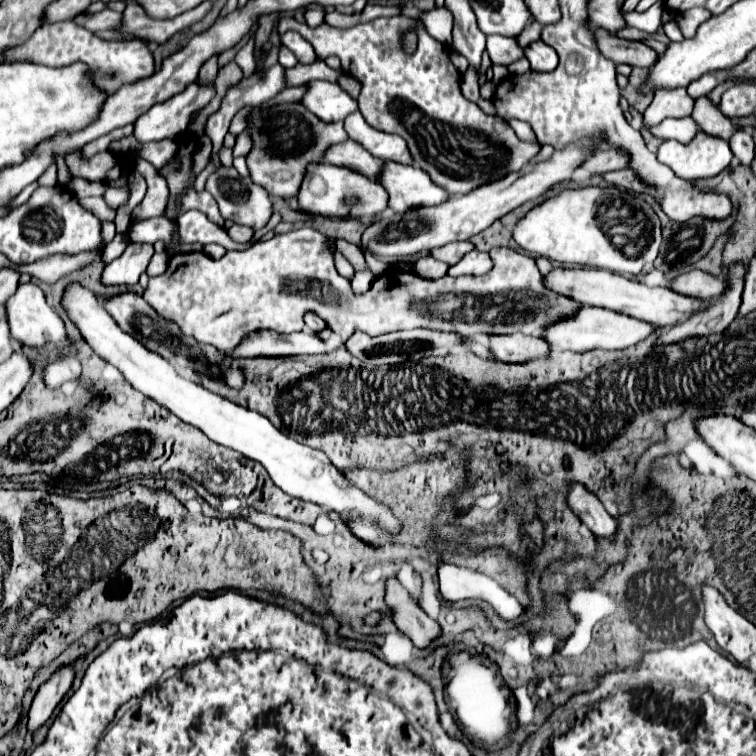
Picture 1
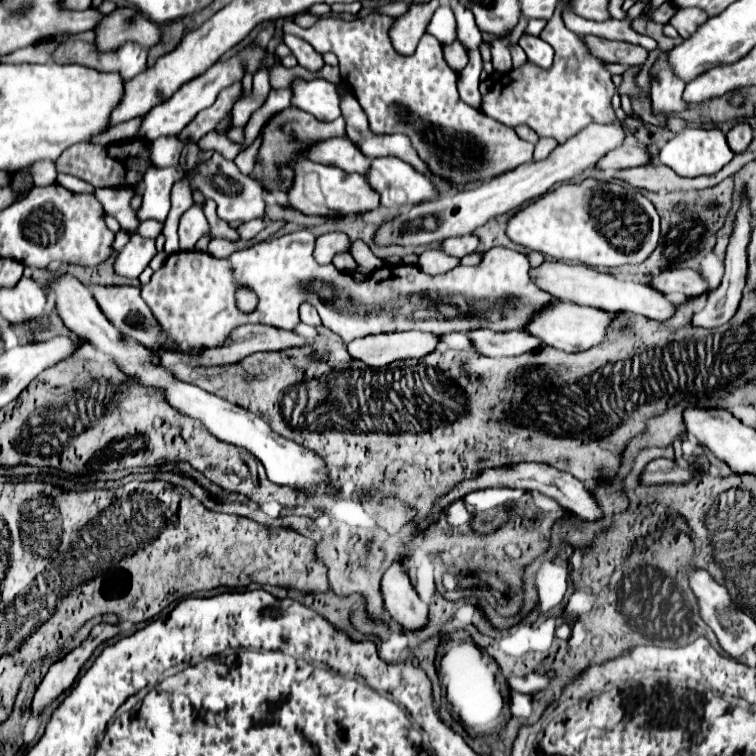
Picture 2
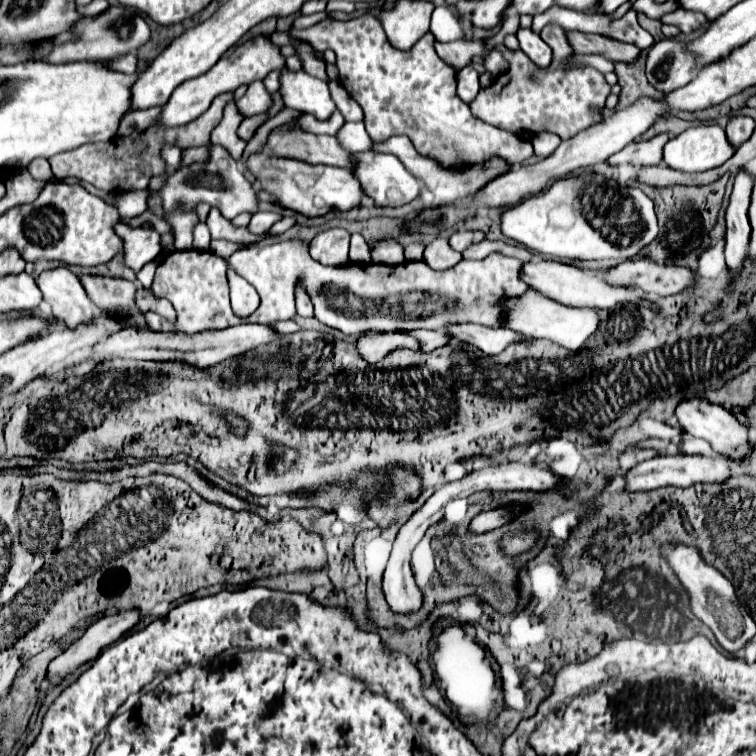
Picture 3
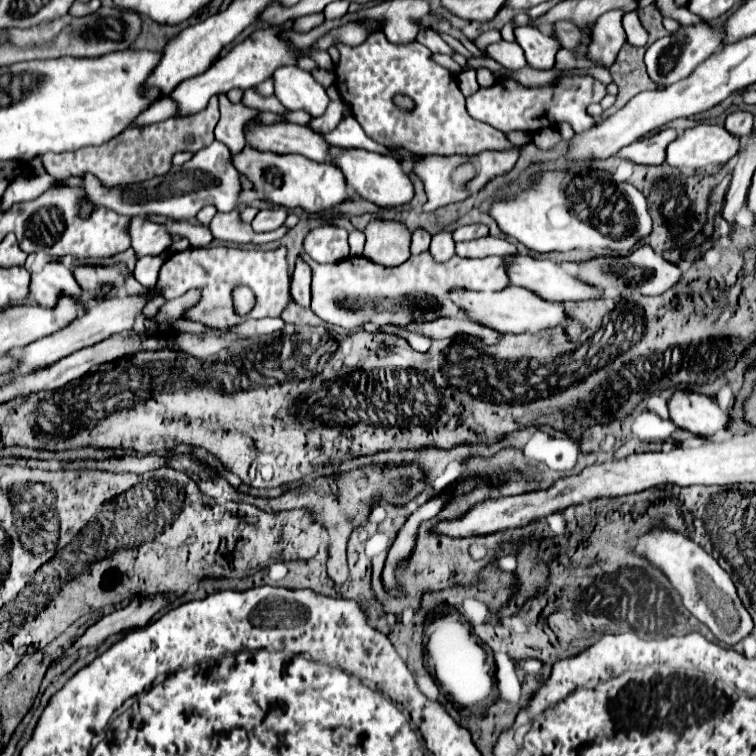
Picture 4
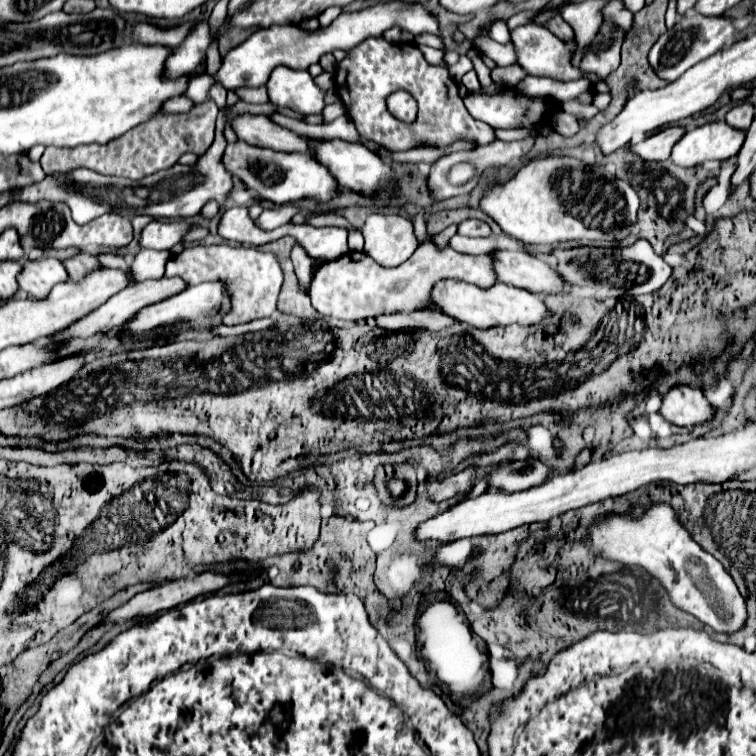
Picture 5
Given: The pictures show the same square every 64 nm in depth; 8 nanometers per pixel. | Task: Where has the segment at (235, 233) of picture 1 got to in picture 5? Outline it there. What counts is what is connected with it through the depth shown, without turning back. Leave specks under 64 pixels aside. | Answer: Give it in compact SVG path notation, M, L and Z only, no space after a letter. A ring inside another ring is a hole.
M296 204L276 206L272 210L264 210L262 216L256 218L256 224L260 224L260 228L264 228L264 230L272 230L272 228L278 228L278 226L290 222L298 212L300 212L300 208Z

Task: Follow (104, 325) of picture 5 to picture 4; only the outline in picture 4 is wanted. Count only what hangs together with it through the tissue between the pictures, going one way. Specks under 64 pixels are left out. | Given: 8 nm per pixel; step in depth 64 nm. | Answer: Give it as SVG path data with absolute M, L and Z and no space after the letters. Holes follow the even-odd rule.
M152 286L152 288L148 288L148 294L114 296L114 298L108 298L104 302L94 304L84 316L78 316L66 328L62 328L62 330L58 330L58 332L54 332L54 334L50 334L46 338L40 338L34 344L28 344L22 350L22 354L20 354L20 368L18 368L18 372L20 374L28 374L28 372L34 372L34 370L40 370L40 368L44 368L44 366L48 366L48 364L52 364L52 362L56 362L56 360L76 352L76 350L80 350L80 348L92 346L92 344L102 342L102 340L106 340L106 338L110 338L114 334L130 330L134 326L134 320L142 314L144 306L156 296L160 296L160 292L156 292L156 286Z

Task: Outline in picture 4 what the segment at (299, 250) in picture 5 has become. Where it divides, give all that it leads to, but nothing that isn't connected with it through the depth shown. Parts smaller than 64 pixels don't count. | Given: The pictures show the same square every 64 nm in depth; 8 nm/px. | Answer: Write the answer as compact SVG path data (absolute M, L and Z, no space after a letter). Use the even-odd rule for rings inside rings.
M296 256L296 270L292 276L292 298L300 306L310 306L310 280L312 280L312 270L310 266Z

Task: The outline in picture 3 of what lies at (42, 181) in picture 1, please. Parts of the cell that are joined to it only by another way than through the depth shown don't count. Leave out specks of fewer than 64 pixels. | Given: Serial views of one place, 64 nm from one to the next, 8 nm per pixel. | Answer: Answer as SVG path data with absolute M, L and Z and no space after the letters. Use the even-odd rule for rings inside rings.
M45 158L34 159L27 167L27 170L36 180L49 180L53 177L50 164Z

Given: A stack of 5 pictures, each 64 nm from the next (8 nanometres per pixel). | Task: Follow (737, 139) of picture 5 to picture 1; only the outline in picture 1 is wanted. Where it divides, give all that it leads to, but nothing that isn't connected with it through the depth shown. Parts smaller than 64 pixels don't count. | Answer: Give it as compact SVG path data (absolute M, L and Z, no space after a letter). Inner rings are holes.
M698 132L688 144L666 140L658 150L658 160L684 180L700 180L712 178L728 168L732 152L726 140Z

